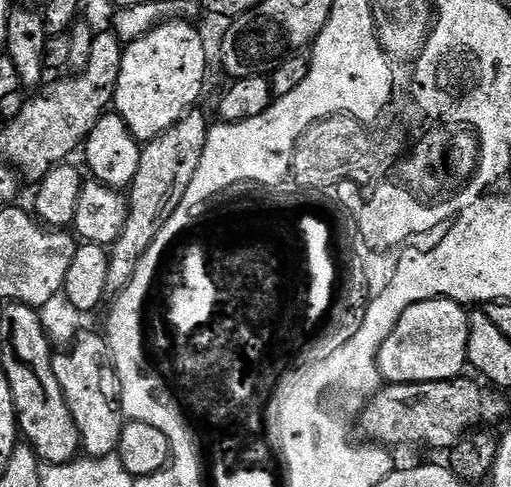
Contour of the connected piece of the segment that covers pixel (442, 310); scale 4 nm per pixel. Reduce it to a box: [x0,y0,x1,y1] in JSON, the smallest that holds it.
[376,300,468,384]

